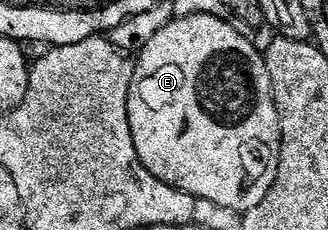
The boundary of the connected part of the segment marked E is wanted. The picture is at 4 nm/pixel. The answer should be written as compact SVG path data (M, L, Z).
M178 16L167 26L163 26L163 30L159 30L159 34L155 34L155 38L151 38L151 42L147 42L147 46L136 57L135 79L129 91L131 138L143 166L147 166L147 170L167 186L183 190L196 200L210 200L218 206L227 206L227 210L242 214L250 212L252 208L259 206L259 202L263 202L263 198L267 198L281 161L281 127L273 97L271 74L267 74L264 55L259 48L257 52L255 45L253 40L243 38L243 34L239 34L228 20L220 20L214 16Z

